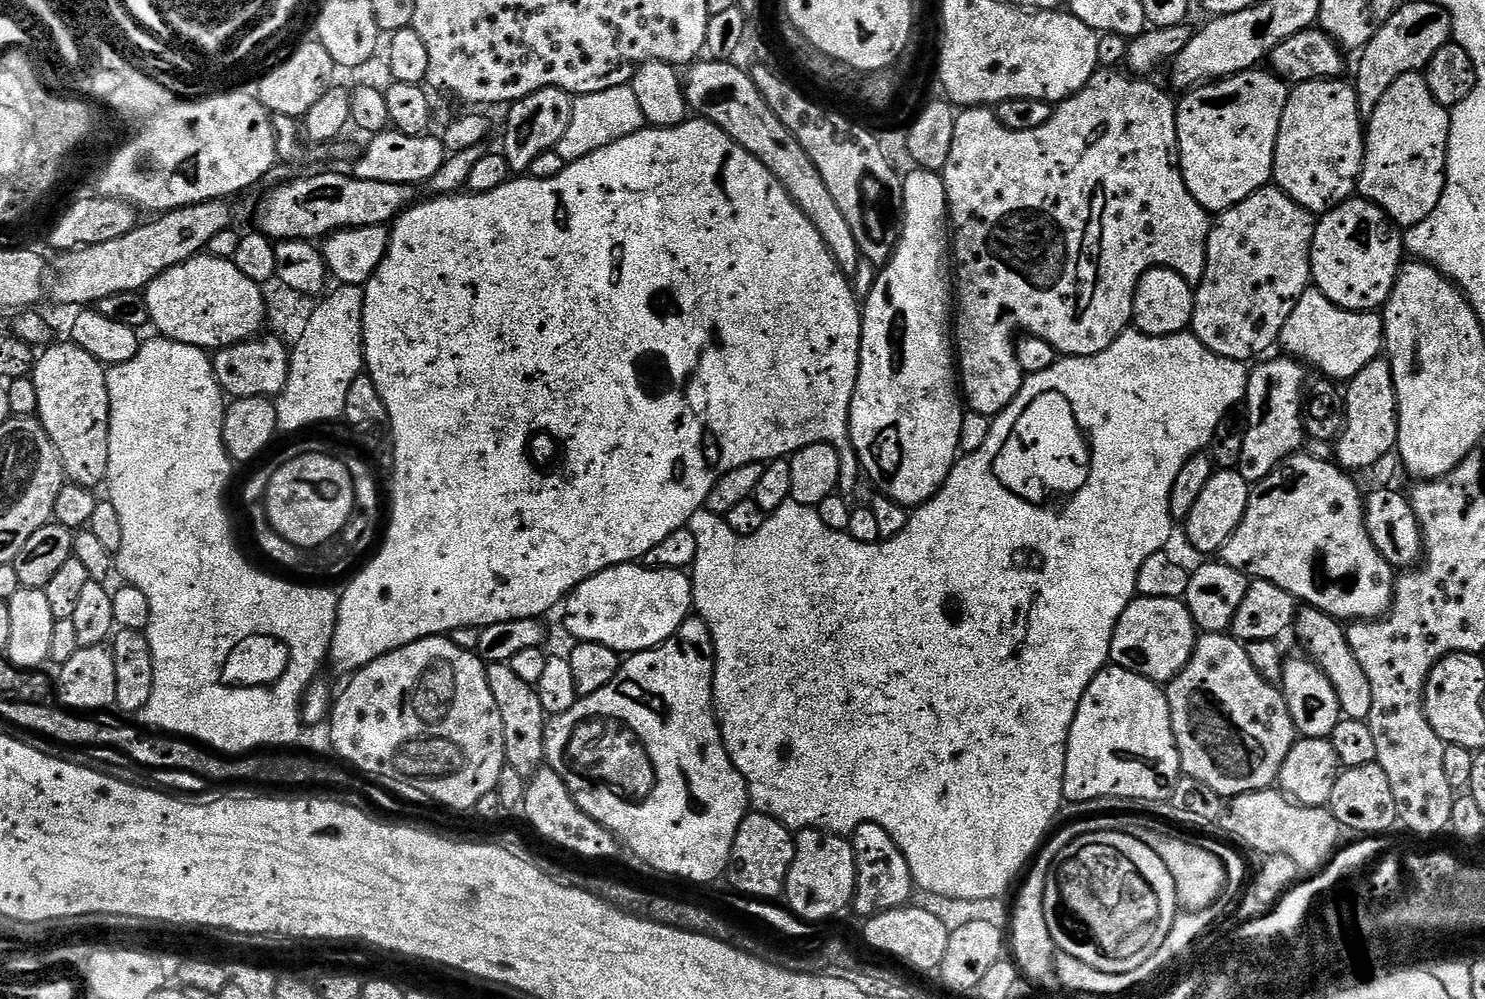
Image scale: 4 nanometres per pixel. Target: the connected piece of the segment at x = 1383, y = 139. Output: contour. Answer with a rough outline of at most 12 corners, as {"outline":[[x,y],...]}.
{"outline":[[1419,72],[1367,117],[1358,192],[1407,230],[1444,189],[1450,112]]}

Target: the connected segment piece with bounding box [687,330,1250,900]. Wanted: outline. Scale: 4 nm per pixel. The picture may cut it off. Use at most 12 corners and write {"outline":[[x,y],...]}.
{"outline":[[1191,331],[1025,375],[878,544],[701,510],[751,807],[1003,897],[1182,466]]}

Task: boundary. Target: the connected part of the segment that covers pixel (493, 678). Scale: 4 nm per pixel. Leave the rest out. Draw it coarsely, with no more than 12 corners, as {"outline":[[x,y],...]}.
{"outline":[[511,663],[487,665],[502,716],[505,765],[530,778],[546,764],[549,717]]}

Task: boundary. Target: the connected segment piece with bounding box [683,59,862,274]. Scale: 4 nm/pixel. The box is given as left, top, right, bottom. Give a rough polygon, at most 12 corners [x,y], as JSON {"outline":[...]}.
{"outline":[[736,62],[693,63],[684,100],[760,162],[854,273],[828,182]]}

